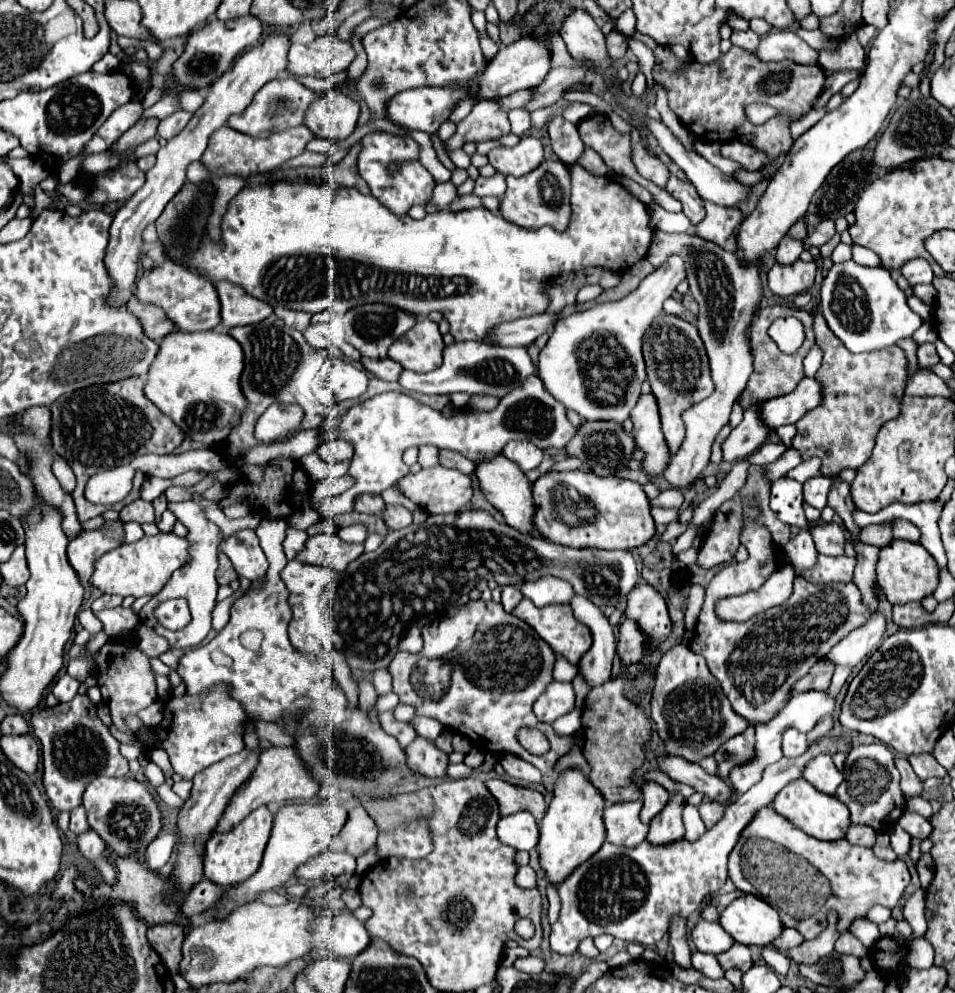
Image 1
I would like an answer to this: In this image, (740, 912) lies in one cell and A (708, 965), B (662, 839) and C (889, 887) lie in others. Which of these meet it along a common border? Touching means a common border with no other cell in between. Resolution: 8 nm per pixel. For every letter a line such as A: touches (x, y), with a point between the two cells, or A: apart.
A: apart
B: apart
C: touches (769, 904)

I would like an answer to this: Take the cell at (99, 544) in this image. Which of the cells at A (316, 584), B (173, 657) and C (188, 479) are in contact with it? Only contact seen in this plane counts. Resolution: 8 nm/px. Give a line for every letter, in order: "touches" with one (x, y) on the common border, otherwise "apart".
A: apart
B: apart
C: apart

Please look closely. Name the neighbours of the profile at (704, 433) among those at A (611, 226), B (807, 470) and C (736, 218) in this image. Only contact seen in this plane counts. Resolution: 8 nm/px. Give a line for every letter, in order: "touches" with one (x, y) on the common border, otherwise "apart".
A: touches (650, 243)
B: apart
C: touches (708, 240)

